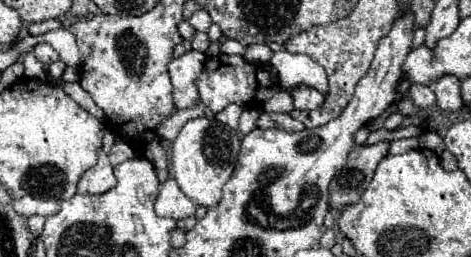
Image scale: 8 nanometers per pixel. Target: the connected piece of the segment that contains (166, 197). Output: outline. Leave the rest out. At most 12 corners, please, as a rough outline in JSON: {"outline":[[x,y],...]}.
{"outline":[[173,178],[161,184],[155,202],[159,216],[181,220],[197,204],[181,192]]}

